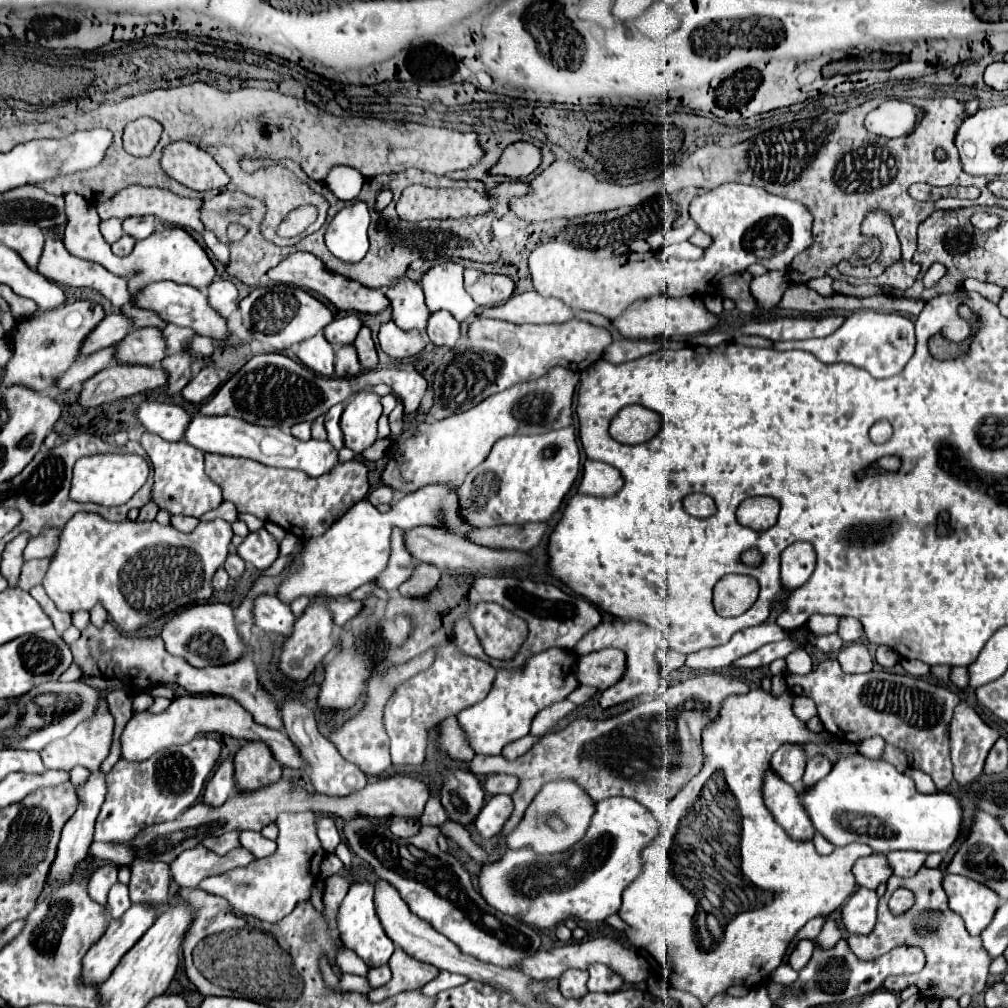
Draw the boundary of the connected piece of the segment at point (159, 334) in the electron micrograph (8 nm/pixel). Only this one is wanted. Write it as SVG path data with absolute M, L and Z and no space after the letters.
M159 327L135 329L131 337L123 339L123 343L117 343L117 345L123 345L123 355L119 353L119 363L131 361L133 365L159 365L167 357L167 339Z

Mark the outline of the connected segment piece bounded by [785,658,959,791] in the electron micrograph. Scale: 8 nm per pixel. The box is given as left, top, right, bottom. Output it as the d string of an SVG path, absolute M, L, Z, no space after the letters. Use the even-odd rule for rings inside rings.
M829 658L821 662L821 665L815 671L811 671L809 675L787 673L785 681L787 681L789 691L793 691L795 695L805 693L815 701L825 731L829 731L829 733L837 735L841 741L847 741L847 743L853 743L853 745L861 743L867 737L879 735L887 743L903 749L911 767L921 769L927 775L931 775L931 779L937 785L937 791L945 791L947 785L953 781L951 749L949 749L949 725L951 725L953 709L959 703L957 693L953 693L945 687L937 687L937 685L933 685L925 679L919 679L919 677L895 675L895 673L885 673L885 671L874 672L864 674L843 673L837 660Z

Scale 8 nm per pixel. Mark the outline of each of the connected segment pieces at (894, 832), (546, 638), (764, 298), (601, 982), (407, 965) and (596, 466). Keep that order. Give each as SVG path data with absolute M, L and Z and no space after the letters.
M861 753L841 757L831 775L799 793L799 801L815 831L835 847L865 843L875 853L897 849L945 853L959 835L961 809L955 797L949 793L923 795L915 789L909 775L899 773L883 759L869 759Z
M481 575L481 577L477 577L473 581L471 597L475 597L475 601L481 599L481 601L495 601L497 605L503 605L505 609L509 609L511 613L521 617L527 623L527 627L529 627L527 641L521 645L517 655L509 661L501 661L489 657L483 651L477 633L475 631L467 631L467 621L465 619L459 619L455 623L455 639L457 639L459 649L463 653L469 653L473 657L479 657L479 659L487 661L495 669L499 669L499 667L505 667L505 669L519 667L519 665L523 665L523 661L529 655L545 651L545 649L551 649L551 647L559 647L559 649L571 651L575 647L575 643L585 633L589 633L593 627L597 627L601 623L601 613L591 601L587 601L585 597L579 597L579 595L569 595L569 593L561 591L559 587L555 587L551 583L535 583L535 581L517 579L517 577L487 577L487 575Z
M769 271L751 281L751 293L757 297L759 305L763 305L763 309L775 307L787 287L789 287L787 271Z
M593 963L587 967L587 973L589 973L589 981L587 981L587 987L589 991L617 991L621 985L623 985L623 979L611 971L607 965L601 965L601 963Z
M395 949L395 953L389 959L389 967L393 971L393 977L387 985L377 987L369 993L369 997L373 1001L393 997L395 993L401 993L401 991L421 989L437 975L437 969L433 965L427 965L427 963L415 961L413 957L407 957L407 953L403 953L403 949Z
M585 461L583 465L583 479L579 483L579 493L587 495L611 495L623 487L621 473L599 461Z

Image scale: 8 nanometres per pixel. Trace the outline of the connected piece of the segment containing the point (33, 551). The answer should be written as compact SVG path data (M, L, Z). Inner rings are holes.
M49 527L45 529L45 533L39 537L33 537L29 541L29 545L25 547L25 553L23 553L23 561L31 561L31 559L45 559L45 557L53 557L53 553L57 551L57 545L59 545L59 533L55 527Z

